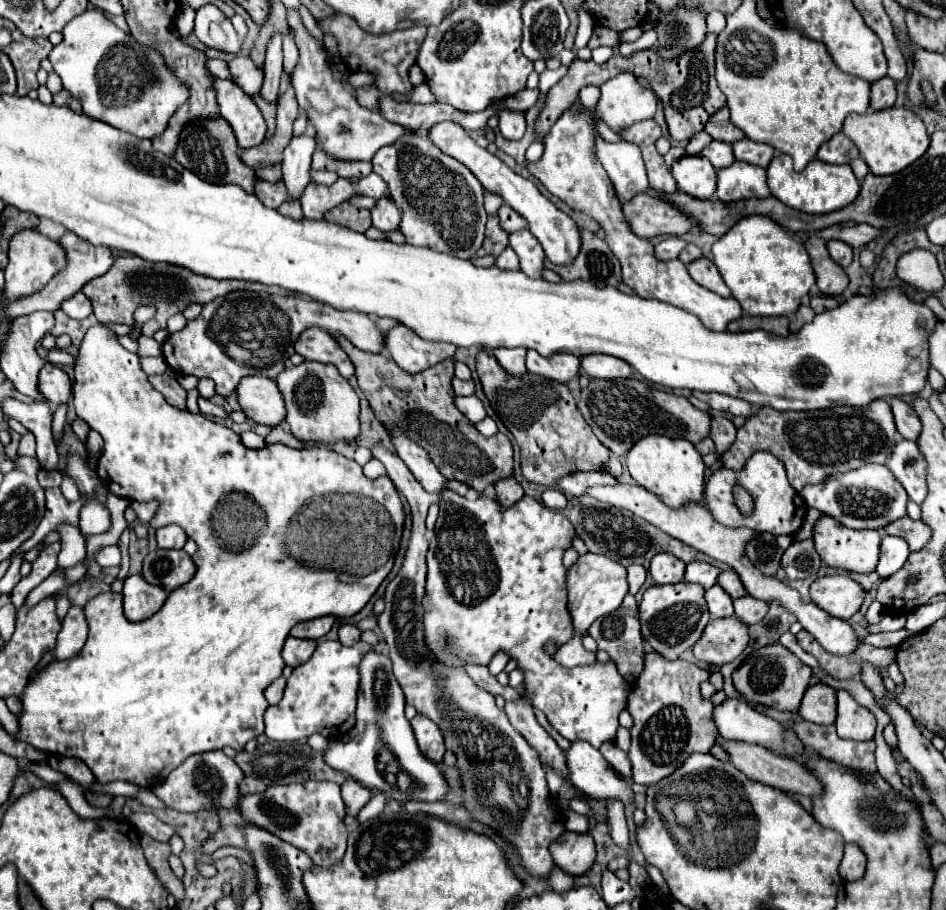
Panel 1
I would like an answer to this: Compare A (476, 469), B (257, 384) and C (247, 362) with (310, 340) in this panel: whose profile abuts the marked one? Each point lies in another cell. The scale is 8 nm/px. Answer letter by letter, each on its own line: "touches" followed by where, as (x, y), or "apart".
A: touches (346, 353)
B: apart
C: touches (312, 327)

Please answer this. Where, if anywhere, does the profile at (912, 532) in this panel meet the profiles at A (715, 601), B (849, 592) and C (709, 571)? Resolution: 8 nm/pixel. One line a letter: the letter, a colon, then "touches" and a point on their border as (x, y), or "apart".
A: apart
B: apart
C: apart

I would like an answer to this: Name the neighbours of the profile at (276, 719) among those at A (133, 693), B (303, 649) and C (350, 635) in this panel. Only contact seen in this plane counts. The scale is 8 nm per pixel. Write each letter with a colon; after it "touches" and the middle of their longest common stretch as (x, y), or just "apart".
A: touches (264, 719)
B: touches (308, 659)
C: touches (348, 645)

